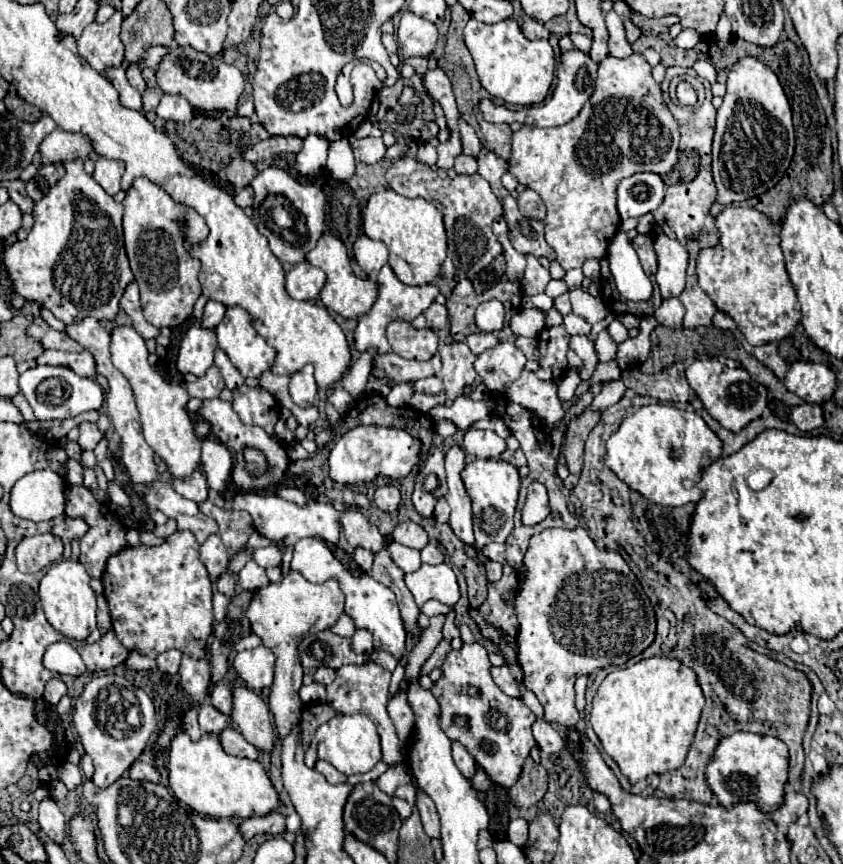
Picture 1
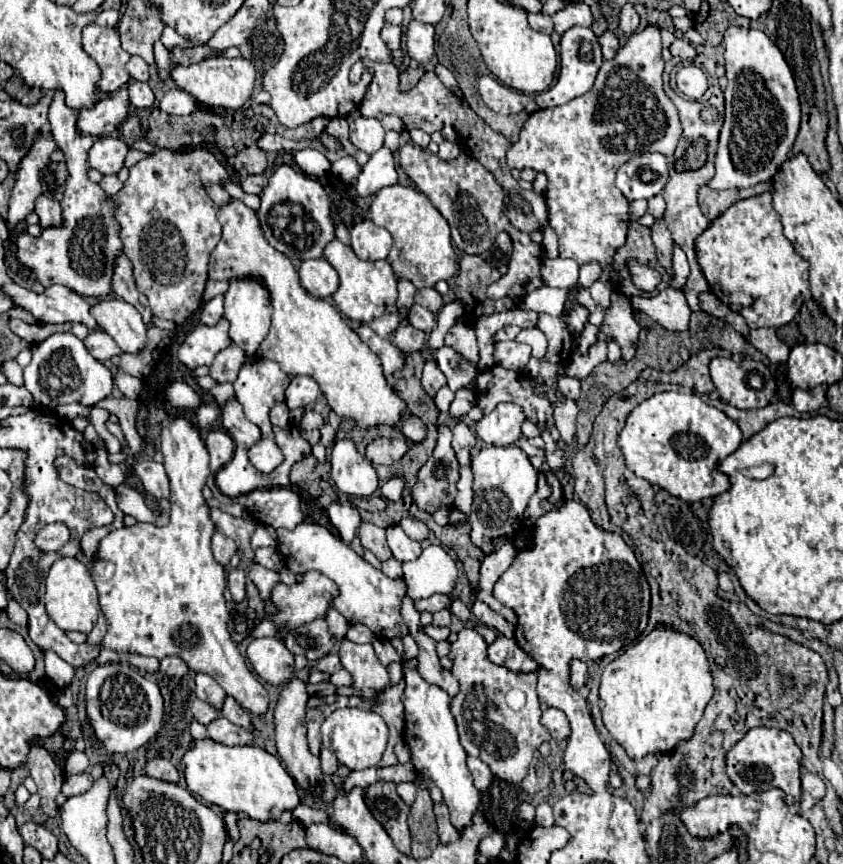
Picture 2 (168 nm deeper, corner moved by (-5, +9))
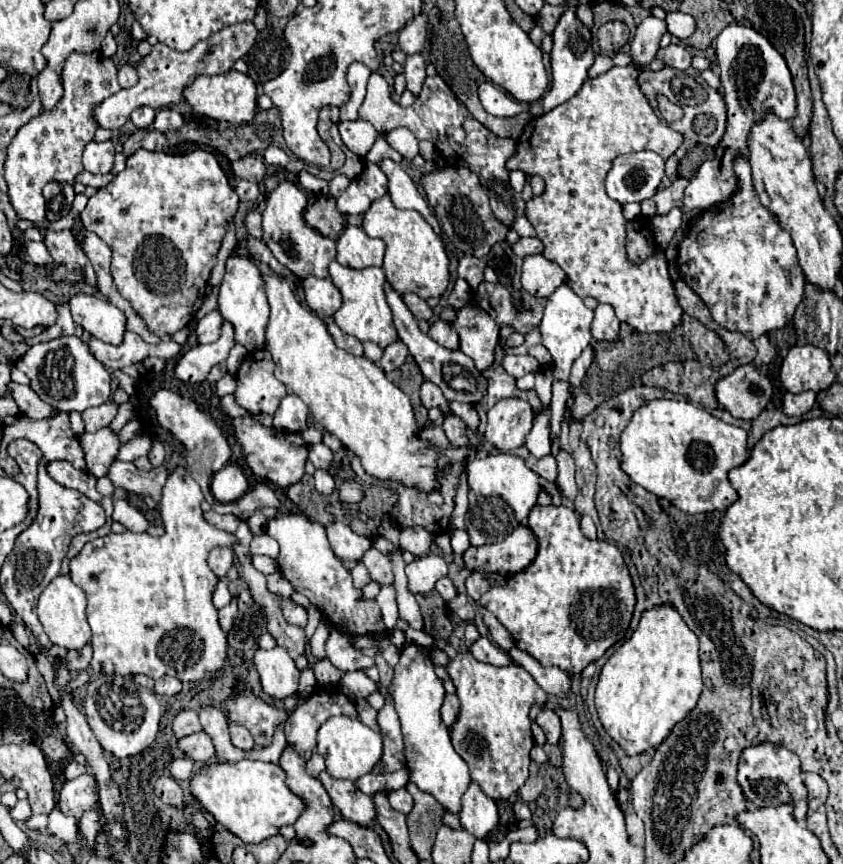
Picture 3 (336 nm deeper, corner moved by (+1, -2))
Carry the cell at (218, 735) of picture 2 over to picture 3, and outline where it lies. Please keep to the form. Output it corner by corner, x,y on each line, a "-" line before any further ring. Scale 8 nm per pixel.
197,732
185,738
179,738
177,748
191,760
191,762
207,762
215,756
215,748
211,738
205,732

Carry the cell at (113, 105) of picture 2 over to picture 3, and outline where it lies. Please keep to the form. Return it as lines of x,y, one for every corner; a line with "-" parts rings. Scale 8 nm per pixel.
241,22
229,28
219,30
219,34
213,34
211,38
197,42
189,52
177,52
171,50
169,46
163,44
155,44
151,54
141,58
141,62
135,66
137,76
139,76
139,84
135,84
129,90
119,90
117,94
113,94
111,98
107,98
97,110
95,110
95,118
99,122
99,126
109,128
109,130
119,130
131,116
131,112
137,106
151,106
155,110
161,108
173,108
177,104
181,104
183,98
183,90
197,78
197,76
215,76
215,74
227,74
235,60
243,58
251,46
255,44
257,38
257,30
253,26
253,22

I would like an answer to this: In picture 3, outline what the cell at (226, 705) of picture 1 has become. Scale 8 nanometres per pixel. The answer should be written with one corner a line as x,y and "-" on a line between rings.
229,722
229,732
231,732
231,742
241,748
241,750
251,750
255,744
253,744
253,738
251,738
251,732
245,728
245,726
239,726
239,724
233,724

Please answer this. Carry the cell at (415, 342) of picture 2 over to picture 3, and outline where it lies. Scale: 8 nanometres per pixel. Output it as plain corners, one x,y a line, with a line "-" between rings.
399,340
399,342
395,342
395,344
391,344
391,346
387,346
387,348
385,348
383,358
379,360
379,368
381,368
381,370
385,370
385,372
397,370
397,368
405,362
407,354
409,354
407,346

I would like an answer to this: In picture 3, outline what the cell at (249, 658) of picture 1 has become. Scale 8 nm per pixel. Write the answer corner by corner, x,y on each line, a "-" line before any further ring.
279,646
273,650
257,650
255,668
261,676
261,686
269,696
283,700
297,692
299,670
287,650

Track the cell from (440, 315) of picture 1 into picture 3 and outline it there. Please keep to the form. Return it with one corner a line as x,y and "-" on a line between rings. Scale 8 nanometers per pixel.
403,294
403,302
407,304
407,308
413,312
413,316
417,320
431,320
433,318
433,310
417,294

